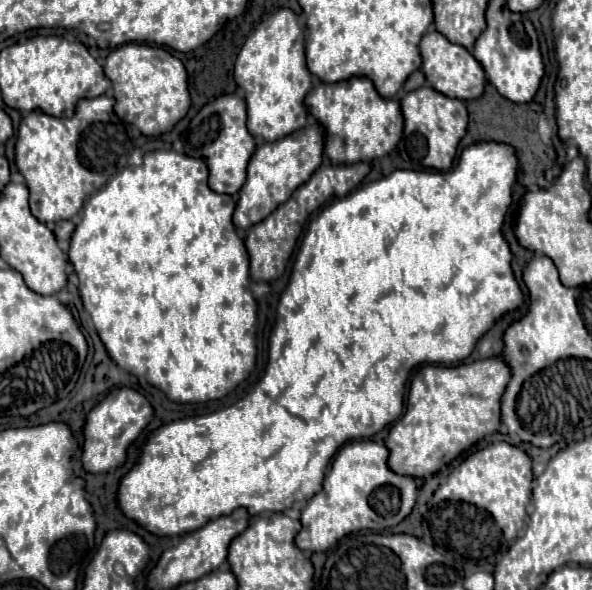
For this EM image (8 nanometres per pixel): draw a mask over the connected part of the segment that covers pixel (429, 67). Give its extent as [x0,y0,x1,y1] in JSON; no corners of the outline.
[420,31,486,101]

